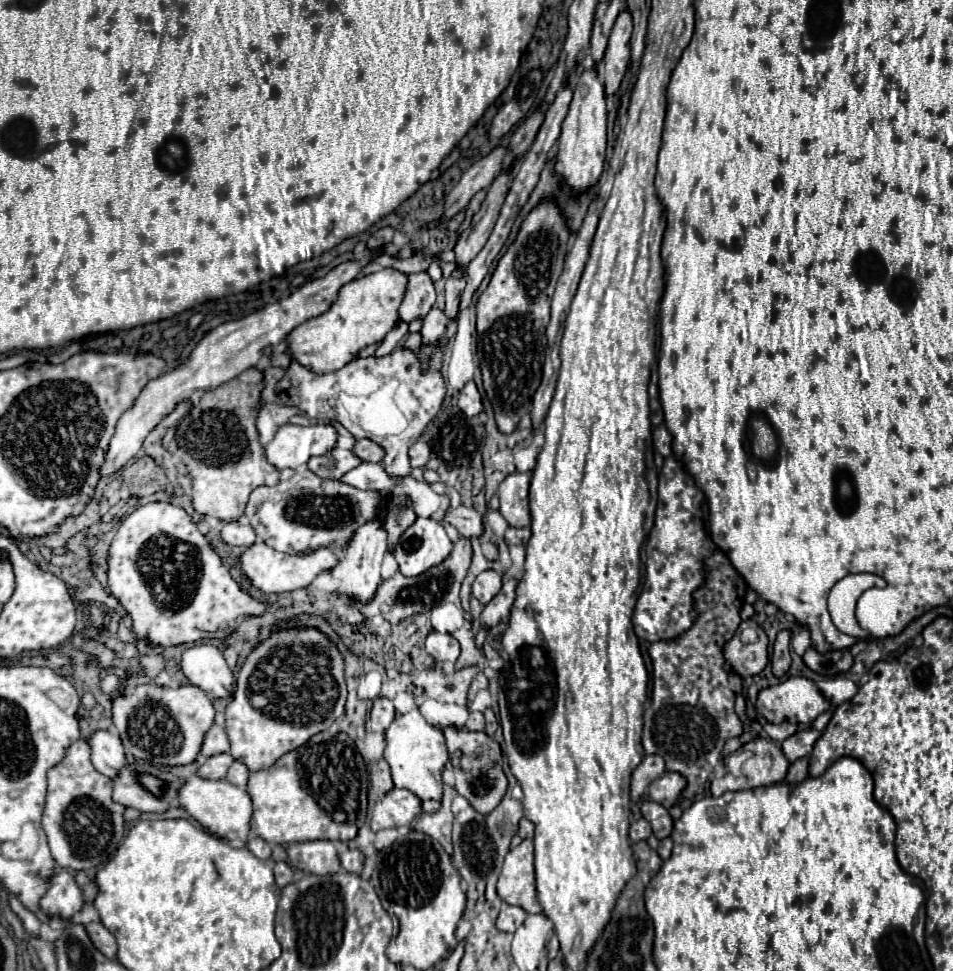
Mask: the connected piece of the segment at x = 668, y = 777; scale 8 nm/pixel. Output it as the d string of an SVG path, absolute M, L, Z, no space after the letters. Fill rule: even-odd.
M667 771L665 775L661 775L649 785L649 797L669 809L671 805L677 803L683 787L685 787L685 779L679 773Z

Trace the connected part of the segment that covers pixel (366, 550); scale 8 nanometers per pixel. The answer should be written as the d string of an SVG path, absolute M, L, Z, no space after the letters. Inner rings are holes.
M377 517L369 523L365 523L363 527L359 527L353 535L353 539L349 541L349 547L347 551L341 555L337 567L335 567L335 579L341 581L339 585L339 595L347 595L347 597L357 597L359 601L369 601L379 583L381 583L381 573L379 573L379 567L381 567L381 561L383 561L383 555L387 553L387 535L385 535L385 519L383 517Z

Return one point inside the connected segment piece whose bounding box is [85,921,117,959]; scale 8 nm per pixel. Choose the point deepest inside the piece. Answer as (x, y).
(102, 939)

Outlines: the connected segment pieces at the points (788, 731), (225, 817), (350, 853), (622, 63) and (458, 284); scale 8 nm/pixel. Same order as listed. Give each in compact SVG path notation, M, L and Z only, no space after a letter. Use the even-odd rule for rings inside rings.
M765 723L763 725L763 729L765 729L765 733L773 739L773 741L785 741L787 737L791 737L791 735L795 735L797 733L797 725L793 725L793 723L779 723L779 725L773 725L773 723Z
M193 775L183 781L179 787L179 803L185 807L185 811L197 819L209 833L223 837L223 839L239 839L247 841L249 839L249 819L251 819L251 797L247 791L231 785L229 781L209 781L199 775Z
M347 849L343 853L339 853L339 861L341 861L341 867L349 873L361 873L363 869L363 853L359 849Z
M623 11L615 21L605 57L601 61L601 77L603 77L603 85L605 85L607 95L615 95L619 91L619 85L621 85L621 81L623 81L627 69L629 69L629 63L631 63L631 45L629 45L631 31L633 31L631 13Z
M457 267L453 271L453 275L447 279L445 283L445 315L449 321L453 321L459 313L459 301L465 289L465 279L463 279L463 271Z

